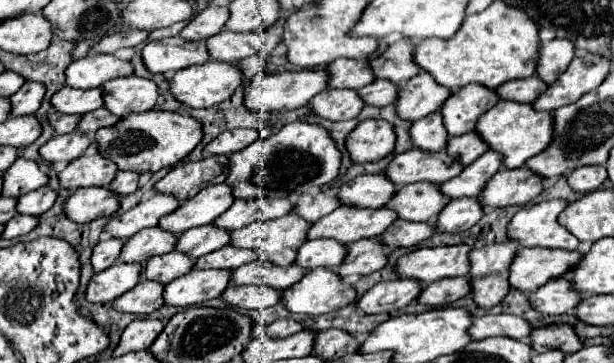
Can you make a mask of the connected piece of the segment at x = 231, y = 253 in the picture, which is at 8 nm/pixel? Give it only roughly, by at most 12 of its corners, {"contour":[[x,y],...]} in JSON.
{"contour":[[224,246],[196,260],[194,268],[234,270],[260,254]]}

